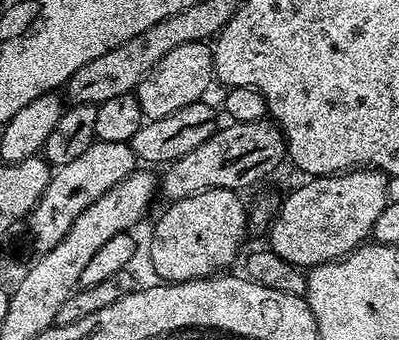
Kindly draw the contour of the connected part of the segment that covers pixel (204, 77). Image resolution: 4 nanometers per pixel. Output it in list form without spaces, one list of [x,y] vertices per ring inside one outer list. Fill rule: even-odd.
[[[209,42],[189,43],[188,45],[176,45],[176,49],[165,55],[140,81],[136,92],[140,101],[140,109],[147,120],[168,117],[188,105],[199,102],[202,95],[209,89],[214,78],[214,53]]]

